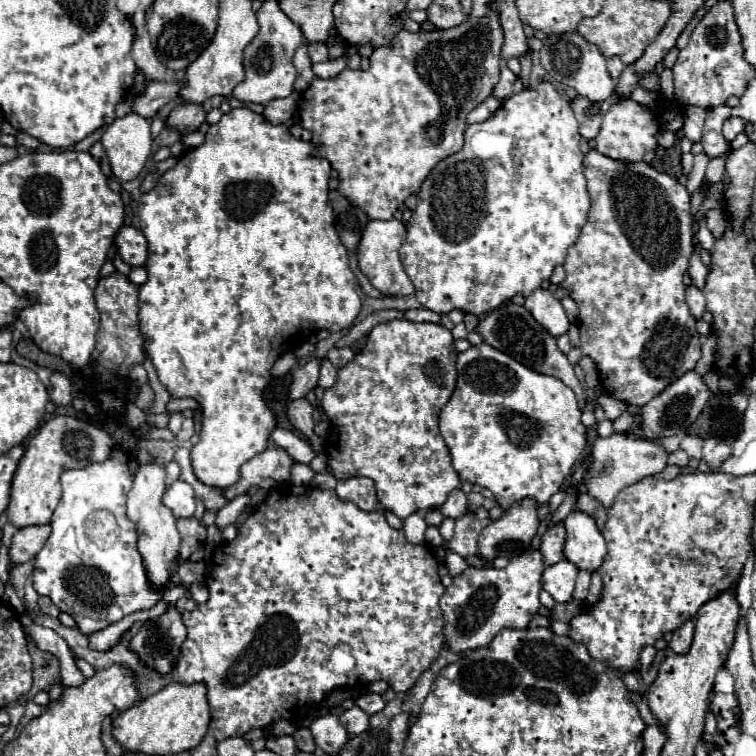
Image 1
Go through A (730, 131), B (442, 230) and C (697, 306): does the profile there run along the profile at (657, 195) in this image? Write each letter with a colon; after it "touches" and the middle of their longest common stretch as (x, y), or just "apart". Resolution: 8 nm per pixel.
A: apart
B: touches (587, 212)
C: touches (687, 304)

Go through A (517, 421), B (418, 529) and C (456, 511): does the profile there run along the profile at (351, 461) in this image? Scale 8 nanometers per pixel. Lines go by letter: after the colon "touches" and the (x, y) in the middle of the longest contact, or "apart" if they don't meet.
A: touches (438, 421)
B: touches (412, 513)
C: touches (447, 495)

